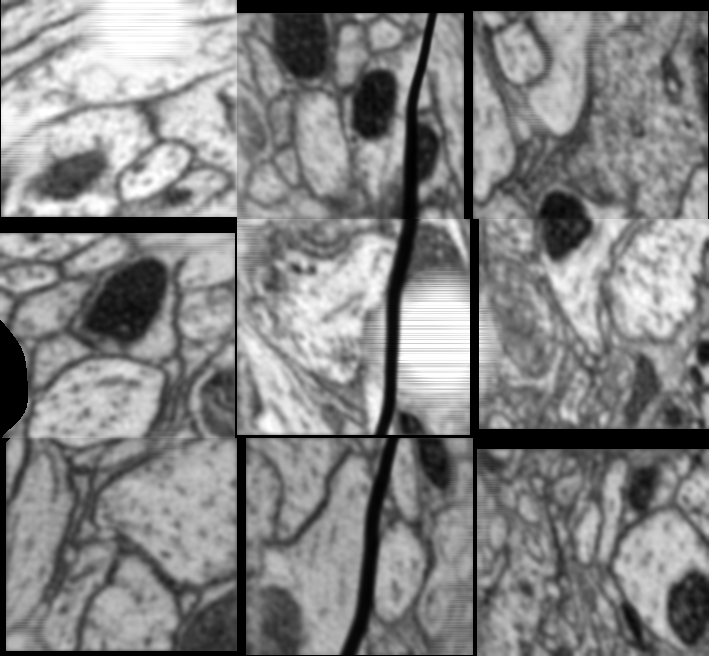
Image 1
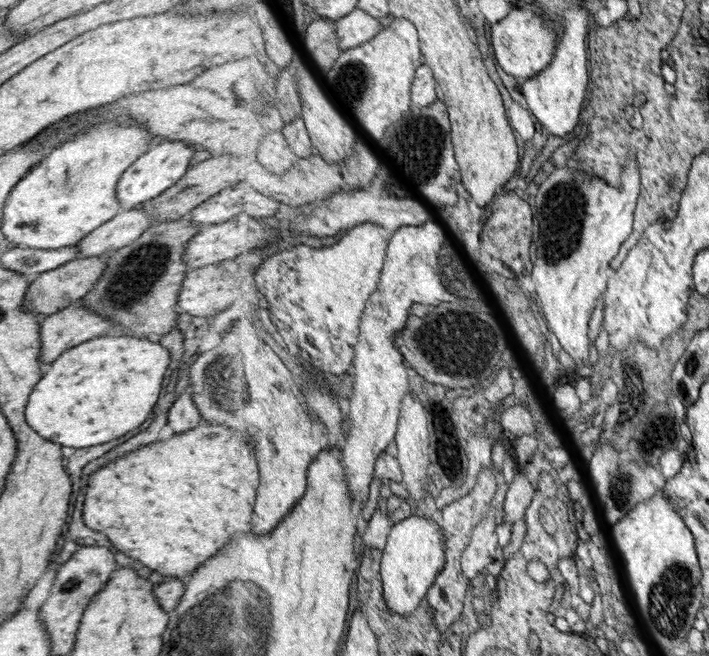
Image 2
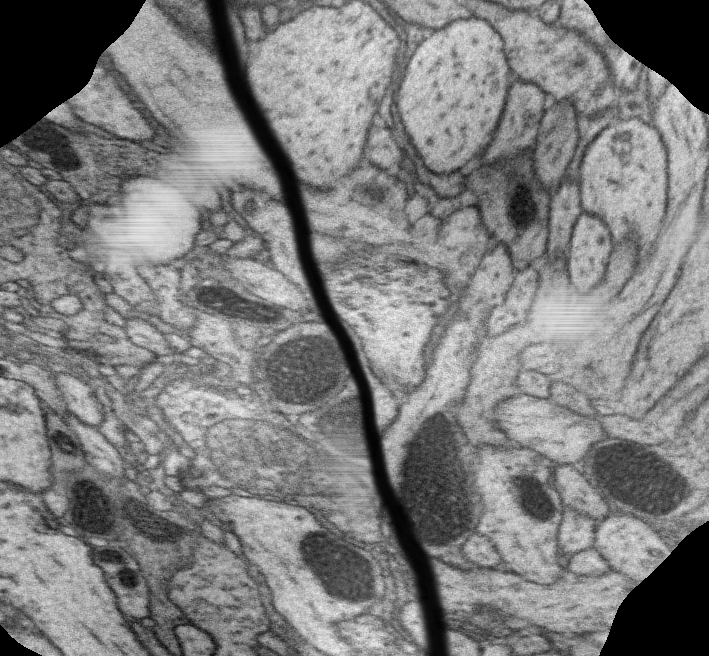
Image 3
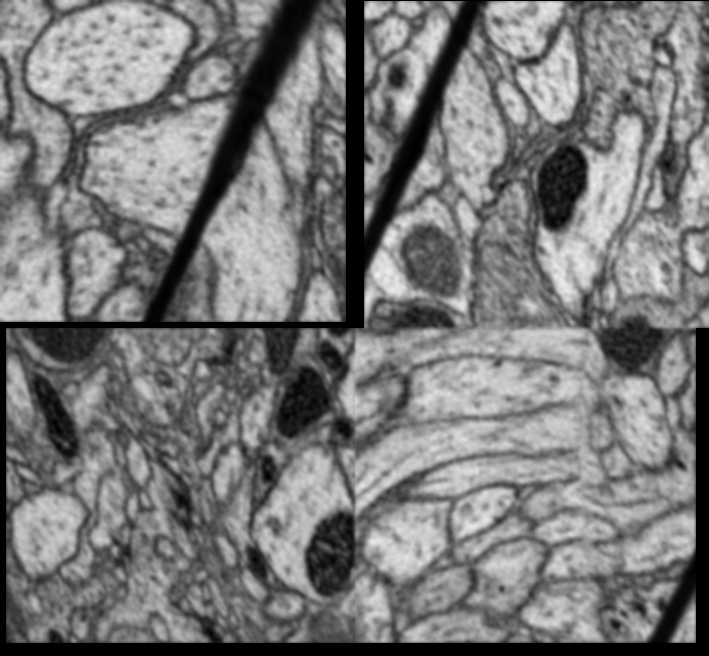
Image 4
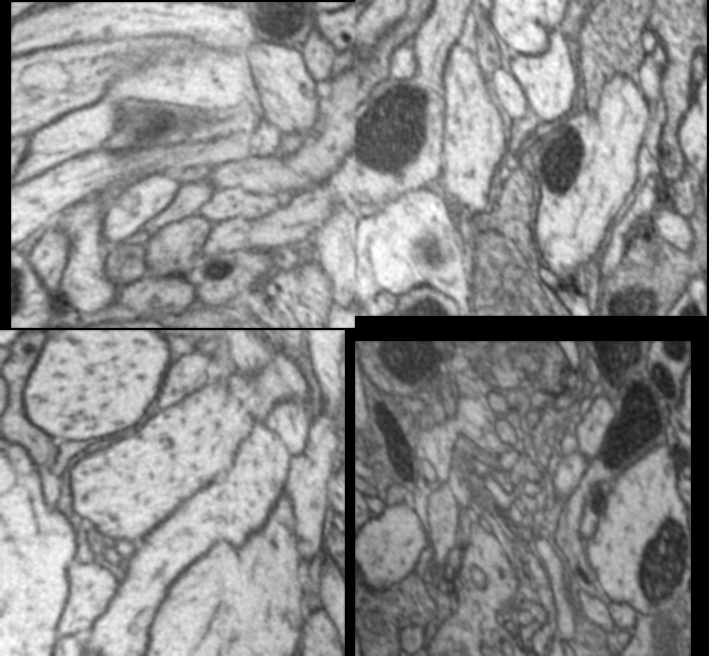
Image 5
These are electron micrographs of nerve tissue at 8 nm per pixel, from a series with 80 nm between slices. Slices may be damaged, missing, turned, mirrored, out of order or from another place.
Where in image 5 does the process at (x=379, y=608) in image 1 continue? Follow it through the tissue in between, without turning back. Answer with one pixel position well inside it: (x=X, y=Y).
(x=388, y=550)

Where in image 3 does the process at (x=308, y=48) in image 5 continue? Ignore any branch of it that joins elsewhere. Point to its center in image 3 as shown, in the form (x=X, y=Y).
(x=576, y=497)

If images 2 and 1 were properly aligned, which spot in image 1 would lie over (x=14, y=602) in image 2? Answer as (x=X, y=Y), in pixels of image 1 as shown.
(x=23, y=600)

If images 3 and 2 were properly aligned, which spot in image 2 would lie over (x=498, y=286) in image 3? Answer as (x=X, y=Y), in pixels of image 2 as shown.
(x=231, y=227)

